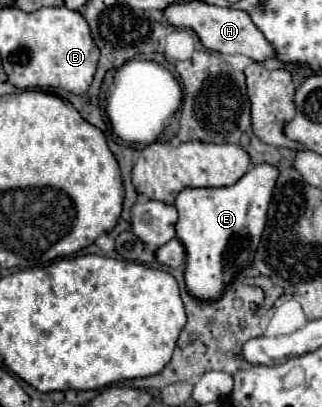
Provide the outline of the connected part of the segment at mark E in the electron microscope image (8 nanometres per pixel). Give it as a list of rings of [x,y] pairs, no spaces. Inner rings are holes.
[[[269,163],[253,165],[235,185],[217,189],[183,189],[175,207],[179,221],[175,225],[177,237],[187,251],[185,283],[187,291],[197,299],[215,299],[233,281],[233,277],[251,263],[265,229],[265,217],[271,193],[277,181],[277,167]]]

